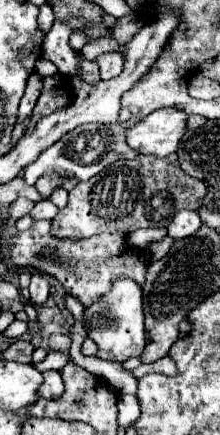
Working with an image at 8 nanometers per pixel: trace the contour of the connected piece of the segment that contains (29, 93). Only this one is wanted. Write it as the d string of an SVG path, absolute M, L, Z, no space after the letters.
M31 74L29 80L27 80L27 88L25 88L25 94L21 98L21 104L19 104L19 114L17 114L17 122L25 120L31 116L33 108L35 108L35 102L39 98L39 92L41 92L41 76L39 74Z

